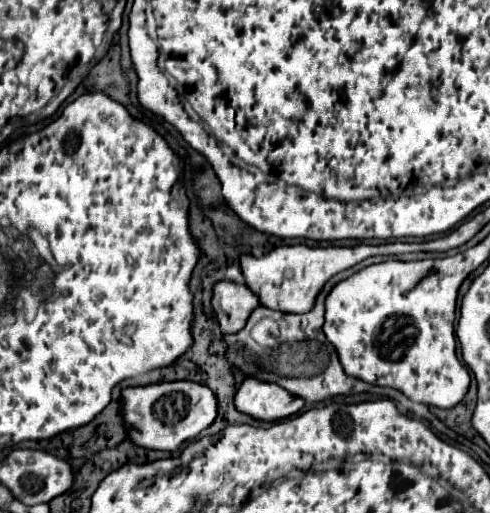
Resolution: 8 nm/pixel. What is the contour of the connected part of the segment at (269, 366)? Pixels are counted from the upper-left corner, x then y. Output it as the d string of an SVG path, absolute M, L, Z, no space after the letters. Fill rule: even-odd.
M319 295L317 297L317 303L313 307L311 313L303 313L303 315L293 315L293 313L283 313L283 311L275 311L275 309L267 309L267 307L257 307L253 311L253 315L249 317L247 325L239 331L239 333L233 333L233 335L225 335L225 341L229 343L231 347L231 363L245 371L247 375L255 375L263 381L271 381L271 383L277 383L281 387L285 387L289 393L293 395L299 395L303 397L305 401L325 401L329 397L335 397L335 395L349 395L349 393L357 393L357 391L369 391L369 393L377 393L377 395L389 395L393 399L403 403L409 411L413 411L417 417L423 417L427 419L437 431L441 431L445 435L447 431L447 425L443 421L439 421L427 405L421 405L421 403L415 403L411 401L409 397L405 397L403 393L399 393L397 389L383 389L383 387L375 387L375 385L369 385L357 377L351 377L351 375L345 375L343 371L343 365L337 357L337 349L327 341L325 333L321 331L321 325L323 325L323 315L325 315L325 299L327 295ZM263 317L269 317L277 323L279 327L279 343L277 343L277 349L269 349L269 347L261 347L253 337L251 337L251 327L263 319Z

